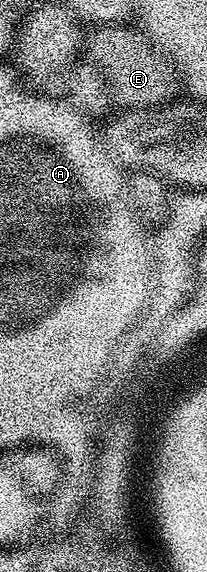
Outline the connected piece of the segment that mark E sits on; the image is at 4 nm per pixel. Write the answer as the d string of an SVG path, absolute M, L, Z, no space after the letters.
M101 24L92 29L92 38L89 36L86 41L87 56L96 64L98 71L106 75L106 83L110 83L113 98L119 104L121 101L124 104L121 106L128 109L157 109L159 105L177 100L179 93L176 92L181 92L182 82L179 73L176 72L176 64L148 38L147 33L139 28L128 28L130 27L127 24Z

